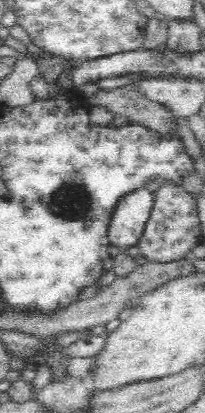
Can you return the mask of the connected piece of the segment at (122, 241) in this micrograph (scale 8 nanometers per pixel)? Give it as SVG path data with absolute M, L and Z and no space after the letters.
M142 187L122 198L107 230L110 245L117 246L120 251L137 246L150 218L154 197L154 192Z

